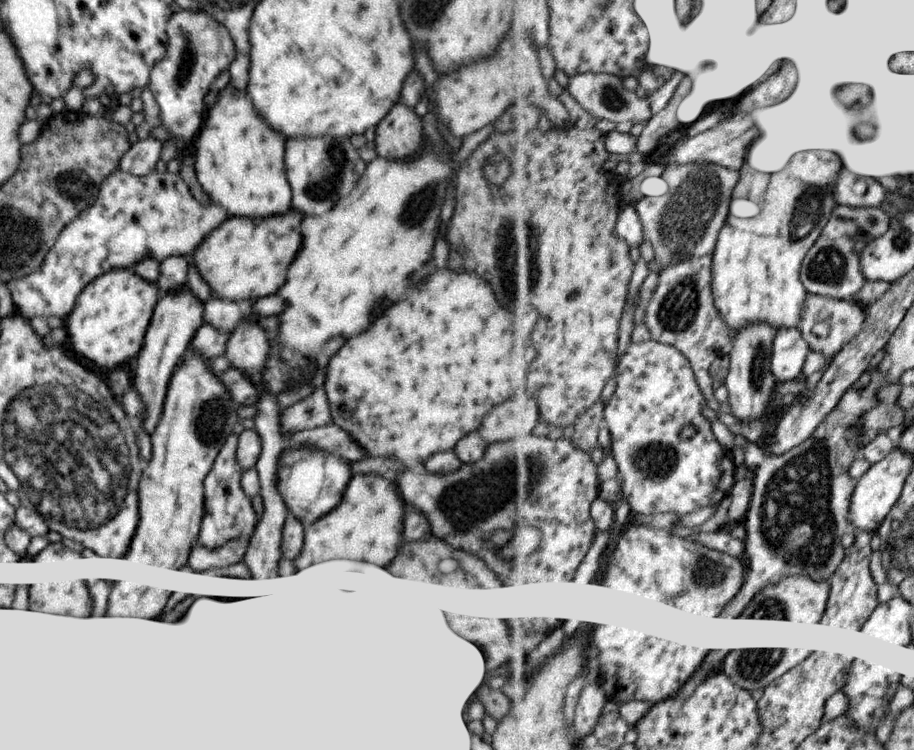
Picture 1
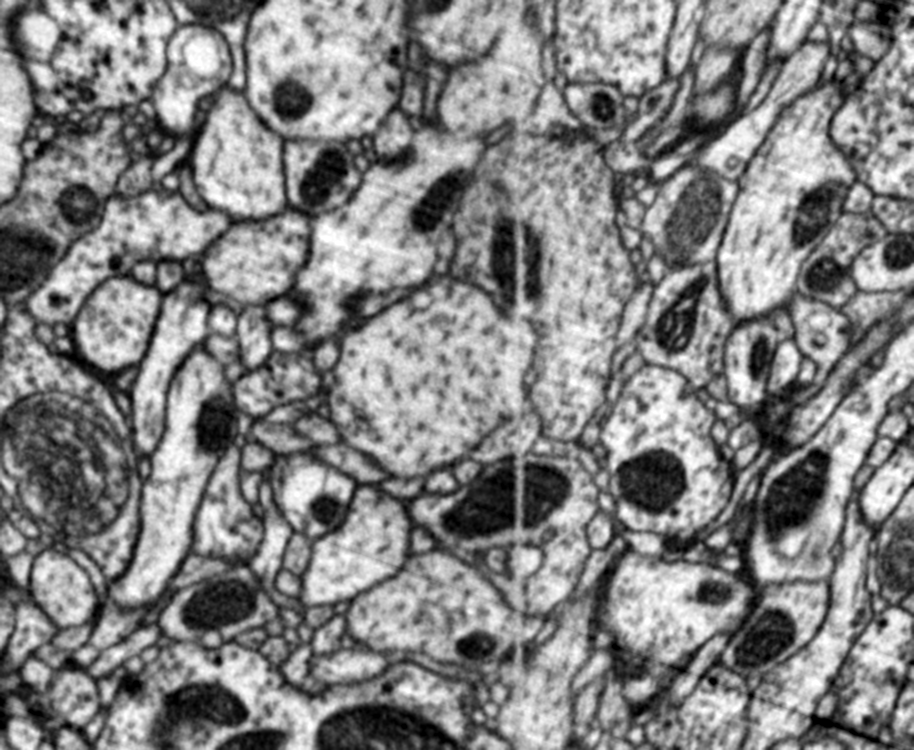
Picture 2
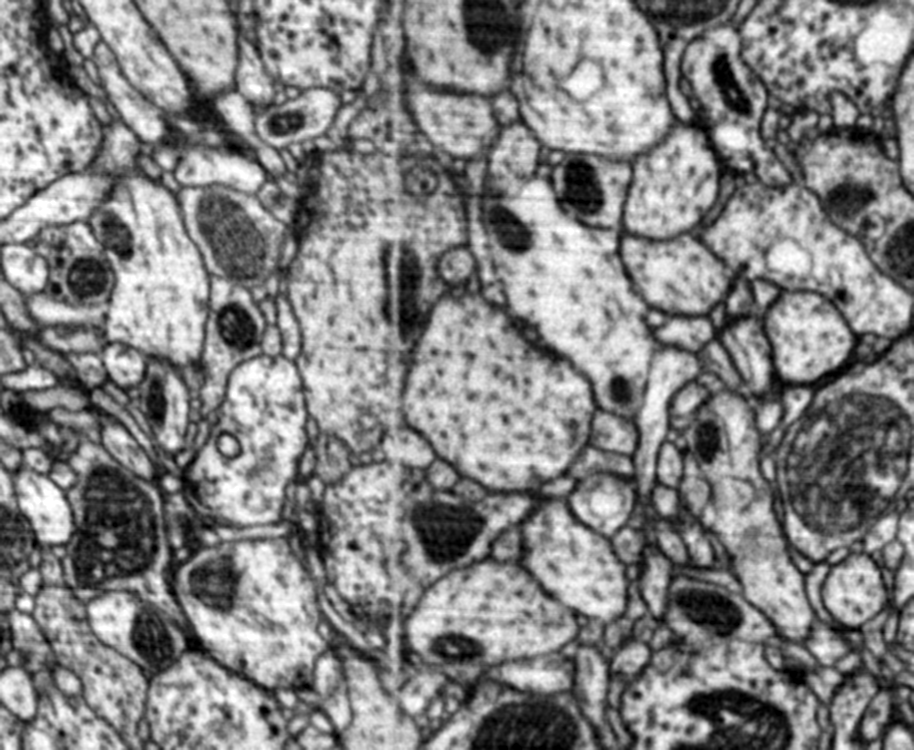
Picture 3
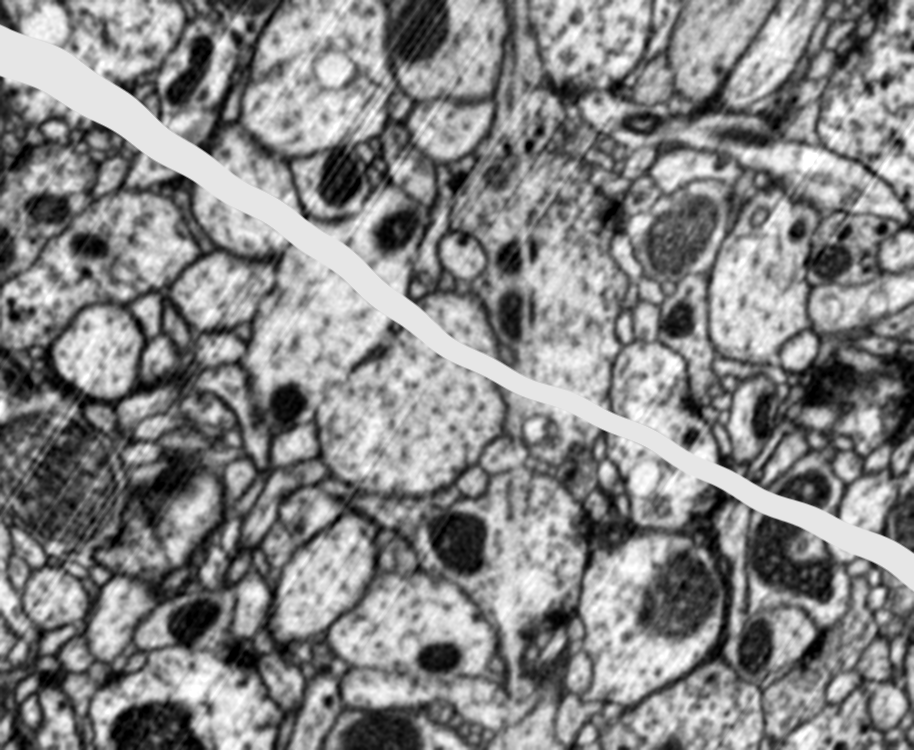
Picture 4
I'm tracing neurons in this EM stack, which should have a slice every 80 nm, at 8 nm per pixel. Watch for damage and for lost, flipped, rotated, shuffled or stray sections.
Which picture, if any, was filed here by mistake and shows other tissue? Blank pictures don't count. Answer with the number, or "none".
none

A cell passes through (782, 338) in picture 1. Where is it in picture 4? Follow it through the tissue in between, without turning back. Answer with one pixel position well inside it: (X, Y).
(796, 356)

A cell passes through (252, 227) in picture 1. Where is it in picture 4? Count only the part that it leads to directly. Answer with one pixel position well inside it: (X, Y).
(217, 291)

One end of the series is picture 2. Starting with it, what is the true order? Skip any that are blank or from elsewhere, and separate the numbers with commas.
2, 1, 3, 4

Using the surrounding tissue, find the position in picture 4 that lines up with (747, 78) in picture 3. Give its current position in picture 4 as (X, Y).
(176, 61)

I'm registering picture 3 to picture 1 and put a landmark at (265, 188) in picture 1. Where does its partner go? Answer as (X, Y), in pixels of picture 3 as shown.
(649, 200)

